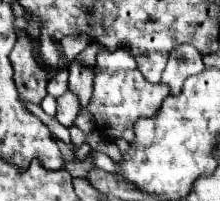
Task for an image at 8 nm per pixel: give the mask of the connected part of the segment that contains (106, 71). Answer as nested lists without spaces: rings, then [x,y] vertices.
[[[120,48],[114,52],[98,52],[98,64],[94,70],[94,96],[88,104],[90,114],[96,120],[96,127],[108,138],[130,138],[132,126],[142,116],[152,116],[160,110],[160,102],[168,96],[168,86],[150,84],[136,68],[134,56]]]

